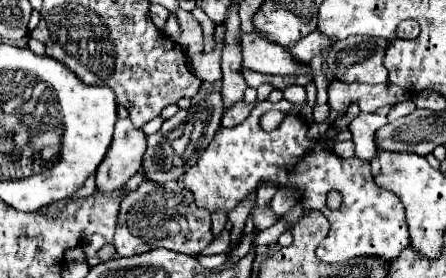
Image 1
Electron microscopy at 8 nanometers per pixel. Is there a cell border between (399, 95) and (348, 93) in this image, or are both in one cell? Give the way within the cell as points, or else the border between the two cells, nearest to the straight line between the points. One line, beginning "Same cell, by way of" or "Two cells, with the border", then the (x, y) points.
Same cell, by way of (393, 90), (378, 102), (350, 93)

